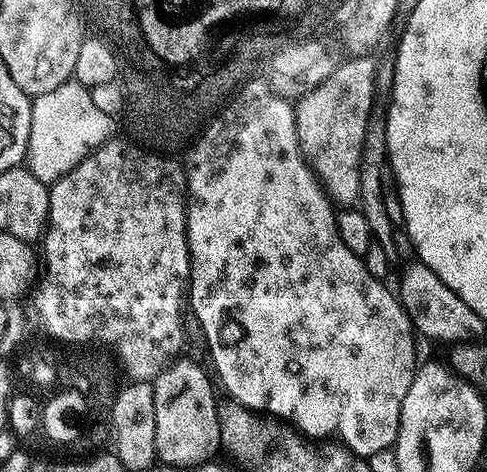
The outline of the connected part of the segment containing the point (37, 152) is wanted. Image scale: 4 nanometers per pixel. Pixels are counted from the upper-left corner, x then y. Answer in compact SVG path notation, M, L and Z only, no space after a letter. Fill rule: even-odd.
M69 80L54 88L54 92L32 98L31 142L28 145L27 169L46 184L66 176L86 156L93 154L103 142L113 137L113 115L102 112L94 104L91 89L81 82Z

